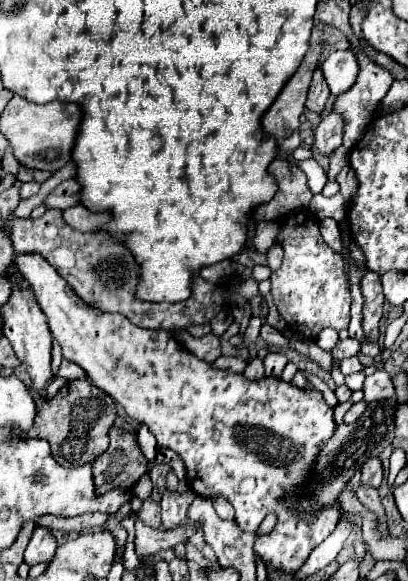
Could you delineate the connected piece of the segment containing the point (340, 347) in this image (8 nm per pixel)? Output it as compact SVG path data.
M356 338L338 340L338 344L332 348L332 358L334 358L334 362L340 362L340 360L344 360L344 358L358 356L360 348L362 348L362 342L356 340Z

